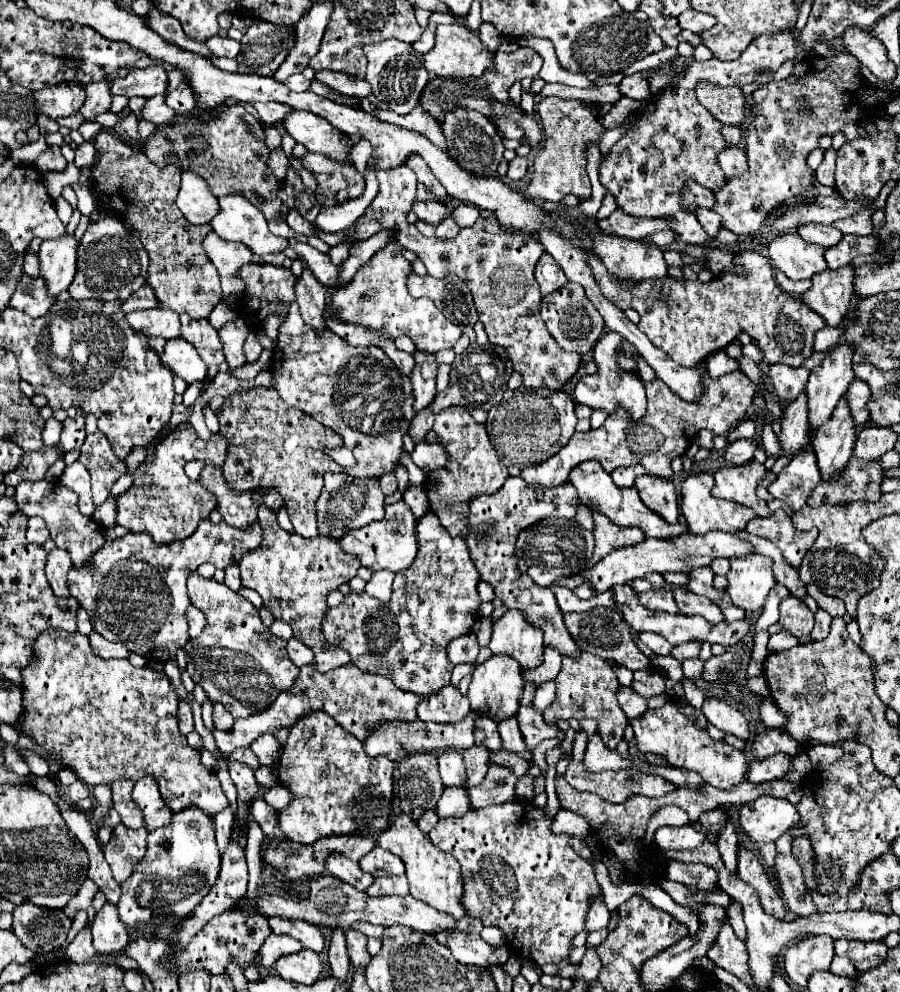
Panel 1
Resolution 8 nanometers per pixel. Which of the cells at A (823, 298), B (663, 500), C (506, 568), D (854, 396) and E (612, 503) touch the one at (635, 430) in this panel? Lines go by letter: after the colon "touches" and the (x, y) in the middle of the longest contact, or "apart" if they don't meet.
A: apart
B: touches (658, 476)
C: touches (541, 488)
D: apart
E: touches (589, 460)

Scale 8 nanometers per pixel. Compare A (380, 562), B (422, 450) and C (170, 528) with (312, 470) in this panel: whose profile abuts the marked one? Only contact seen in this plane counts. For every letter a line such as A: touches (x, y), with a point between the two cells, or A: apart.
A: apart
B: apart
C: touches (226, 447)

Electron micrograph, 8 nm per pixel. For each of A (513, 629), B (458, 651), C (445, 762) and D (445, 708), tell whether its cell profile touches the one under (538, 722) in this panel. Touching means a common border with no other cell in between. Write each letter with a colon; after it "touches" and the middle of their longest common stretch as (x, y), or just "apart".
A: apart
B: apart
C: apart
D: apart

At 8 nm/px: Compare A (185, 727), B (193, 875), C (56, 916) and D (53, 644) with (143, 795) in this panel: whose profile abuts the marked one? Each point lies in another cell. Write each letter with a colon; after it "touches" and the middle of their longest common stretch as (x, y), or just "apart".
A: apart
B: touches (163, 826)
C: apart
D: touches (158, 790)

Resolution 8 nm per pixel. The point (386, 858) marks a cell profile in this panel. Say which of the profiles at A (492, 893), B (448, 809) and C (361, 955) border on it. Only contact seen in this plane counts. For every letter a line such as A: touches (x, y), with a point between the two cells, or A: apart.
A: apart
B: apart
C: apart

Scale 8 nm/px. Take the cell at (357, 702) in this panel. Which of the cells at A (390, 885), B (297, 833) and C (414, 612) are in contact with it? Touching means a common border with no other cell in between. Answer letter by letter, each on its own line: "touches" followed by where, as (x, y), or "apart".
A: apart
B: touches (335, 723)
C: touches (386, 678)

